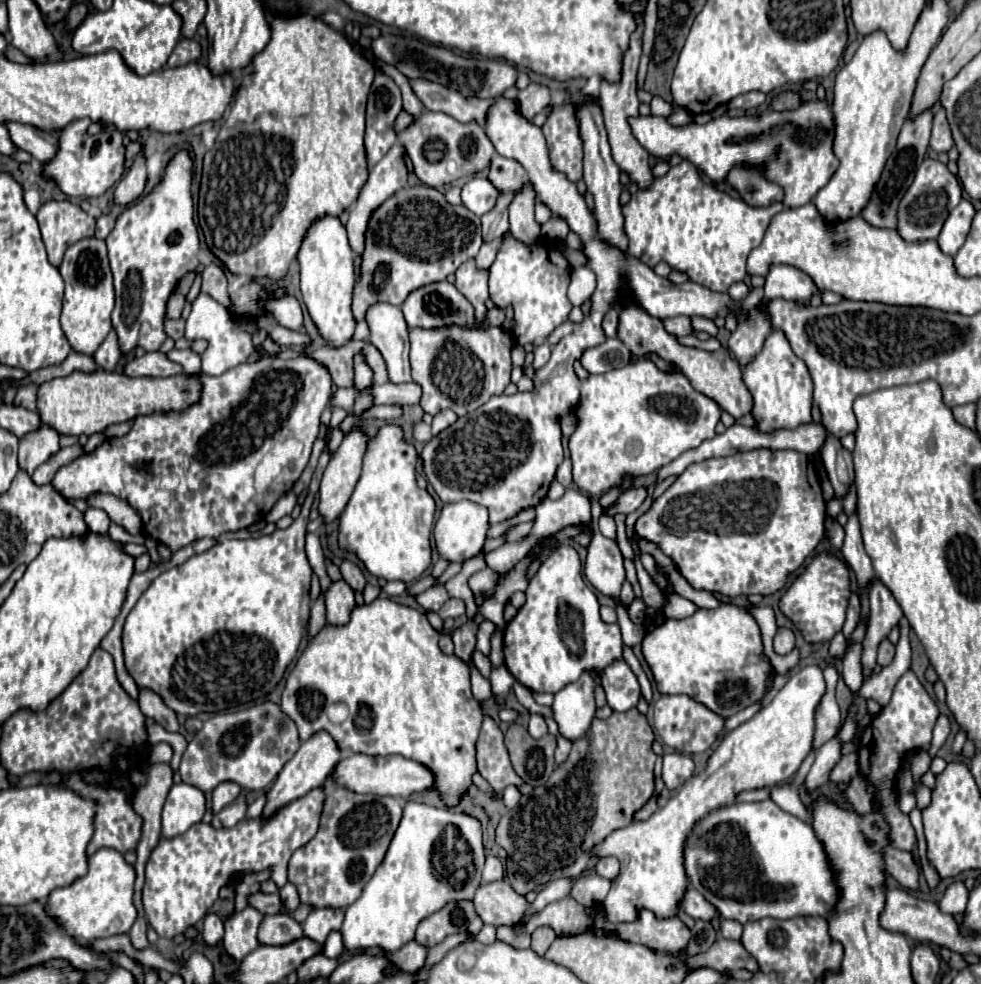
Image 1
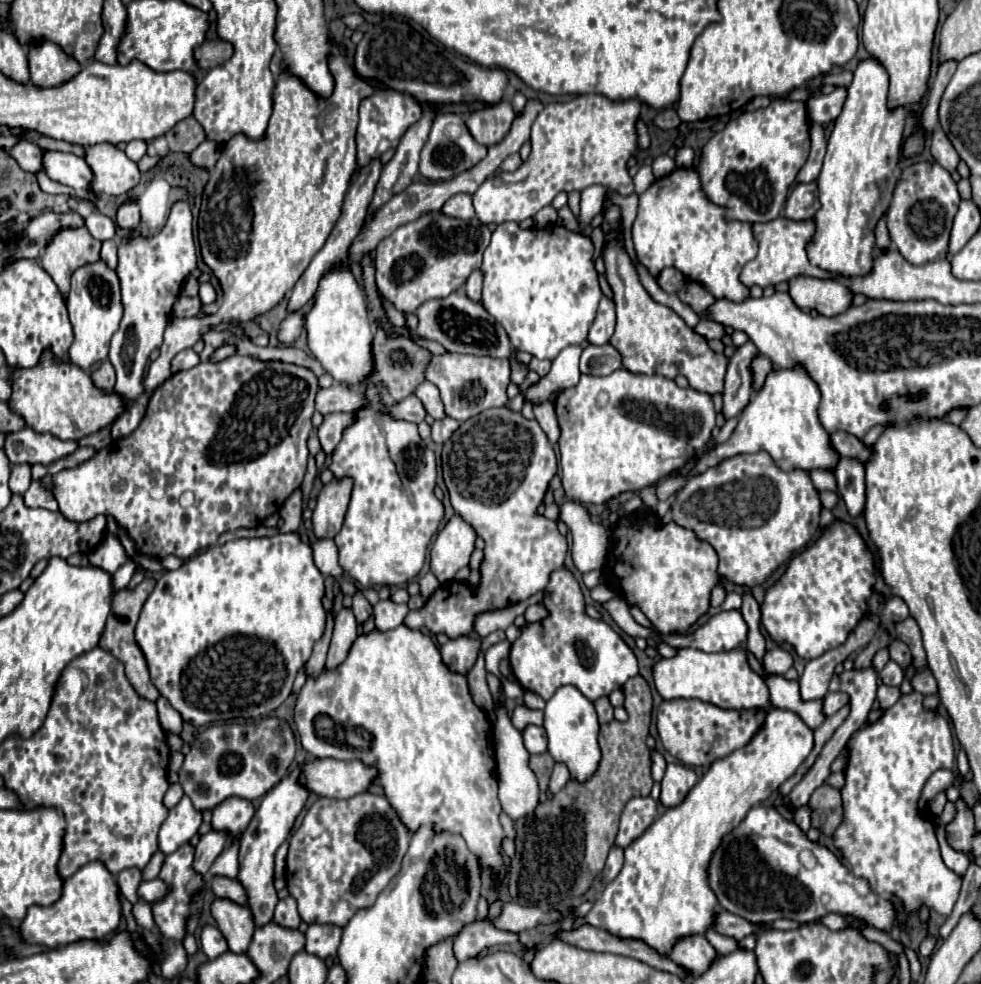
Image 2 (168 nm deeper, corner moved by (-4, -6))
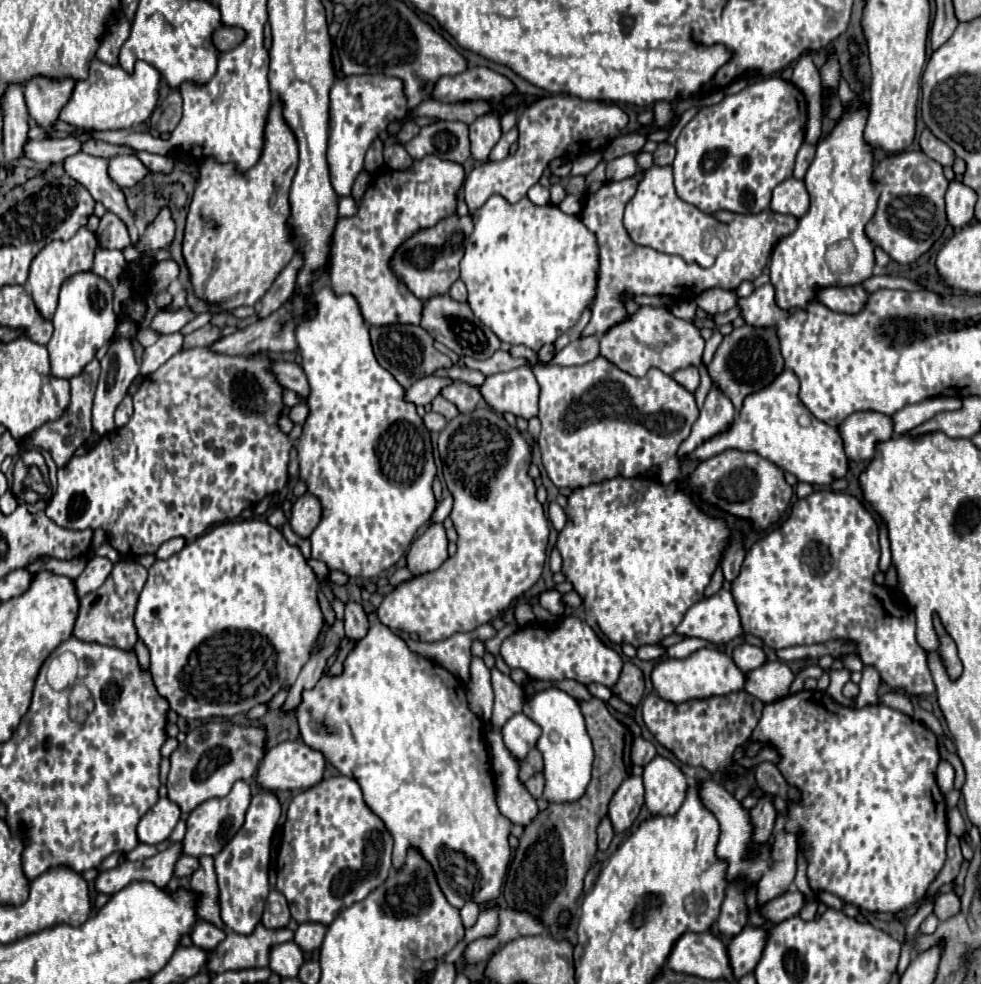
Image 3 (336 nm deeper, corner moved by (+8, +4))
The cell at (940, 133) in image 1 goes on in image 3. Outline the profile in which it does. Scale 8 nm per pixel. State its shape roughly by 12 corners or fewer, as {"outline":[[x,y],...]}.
{"outline":[[922,131],[920,147],[928,157],[944,167],[954,163],[954,151],[934,137]]}

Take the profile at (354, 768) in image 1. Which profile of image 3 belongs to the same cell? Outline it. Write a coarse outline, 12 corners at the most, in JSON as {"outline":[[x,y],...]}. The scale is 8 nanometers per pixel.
{"outline":[[304,741],[266,751],[258,783],[270,791],[310,789],[328,761]]}

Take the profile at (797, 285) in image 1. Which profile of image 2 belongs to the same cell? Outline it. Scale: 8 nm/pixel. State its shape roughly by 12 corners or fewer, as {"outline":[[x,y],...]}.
{"outline":[[792,279],[788,293],[800,309],[826,317],[848,311],[848,281]]}

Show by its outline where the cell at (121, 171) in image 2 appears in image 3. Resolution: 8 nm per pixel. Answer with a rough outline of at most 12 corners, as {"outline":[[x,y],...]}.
{"outline":[[134,155],[108,159],[120,187],[136,185],[148,169]]}

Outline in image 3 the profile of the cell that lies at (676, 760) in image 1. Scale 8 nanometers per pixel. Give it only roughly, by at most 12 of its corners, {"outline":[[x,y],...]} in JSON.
{"outline":[[658,755],[644,767],[646,807],[652,815],[680,809],[688,781]]}

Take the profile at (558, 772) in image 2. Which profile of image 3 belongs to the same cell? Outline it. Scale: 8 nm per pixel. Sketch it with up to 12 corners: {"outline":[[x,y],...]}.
{"outline":[[536,773],[526,781],[532,797],[544,791],[544,775]]}

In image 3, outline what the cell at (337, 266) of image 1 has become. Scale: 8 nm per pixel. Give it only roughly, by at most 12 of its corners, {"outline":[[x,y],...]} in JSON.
{"outline":[[354,297],[296,341],[312,557],[370,579],[432,517],[430,433]]}

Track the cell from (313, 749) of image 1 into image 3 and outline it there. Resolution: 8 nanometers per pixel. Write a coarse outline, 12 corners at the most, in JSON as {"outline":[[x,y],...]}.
{"outline":[[252,797],[214,857],[222,921],[252,933],[268,897],[280,801]]}

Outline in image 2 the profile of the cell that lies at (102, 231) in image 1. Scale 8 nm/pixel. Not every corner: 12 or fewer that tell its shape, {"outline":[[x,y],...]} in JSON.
{"outline":[[102,243],[102,261],[110,269],[118,265],[118,245]]}

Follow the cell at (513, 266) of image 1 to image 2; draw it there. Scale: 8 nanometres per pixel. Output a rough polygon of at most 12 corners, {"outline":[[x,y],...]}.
{"outline":[[492,231],[482,307],[554,361],[602,297],[590,237]]}

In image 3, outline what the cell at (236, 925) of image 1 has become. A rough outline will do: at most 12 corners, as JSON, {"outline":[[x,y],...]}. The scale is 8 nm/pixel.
{"outline":[[200,857],[192,875],[198,897],[198,915],[218,929],[226,929],[220,917],[214,859]]}

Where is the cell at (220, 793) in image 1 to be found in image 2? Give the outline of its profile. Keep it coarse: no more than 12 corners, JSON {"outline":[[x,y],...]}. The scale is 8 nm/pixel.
{"outline":[[226,799],[212,811],[212,829],[230,841],[254,817],[246,799]]}

